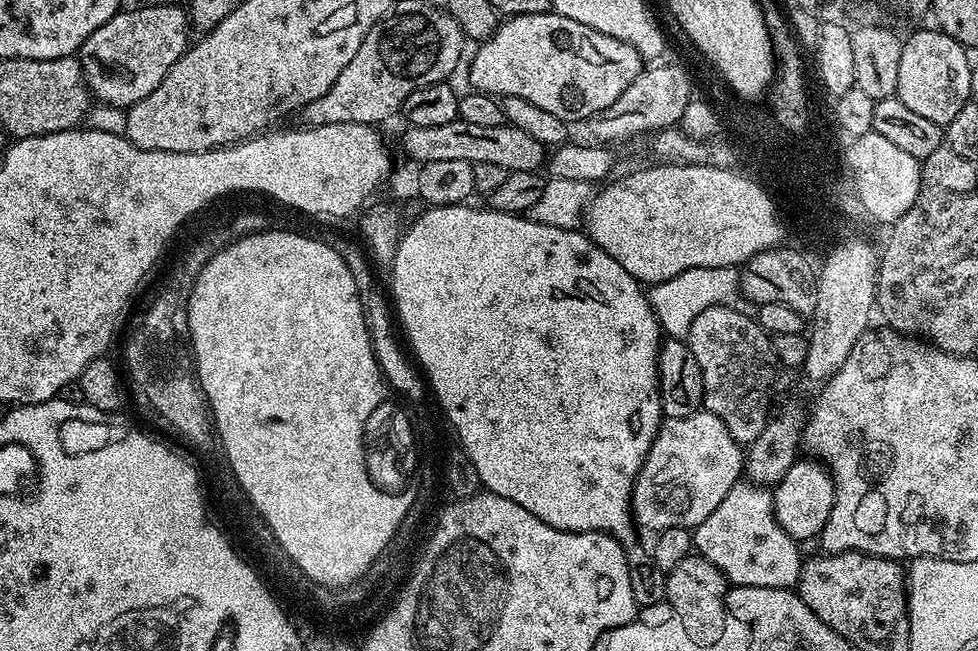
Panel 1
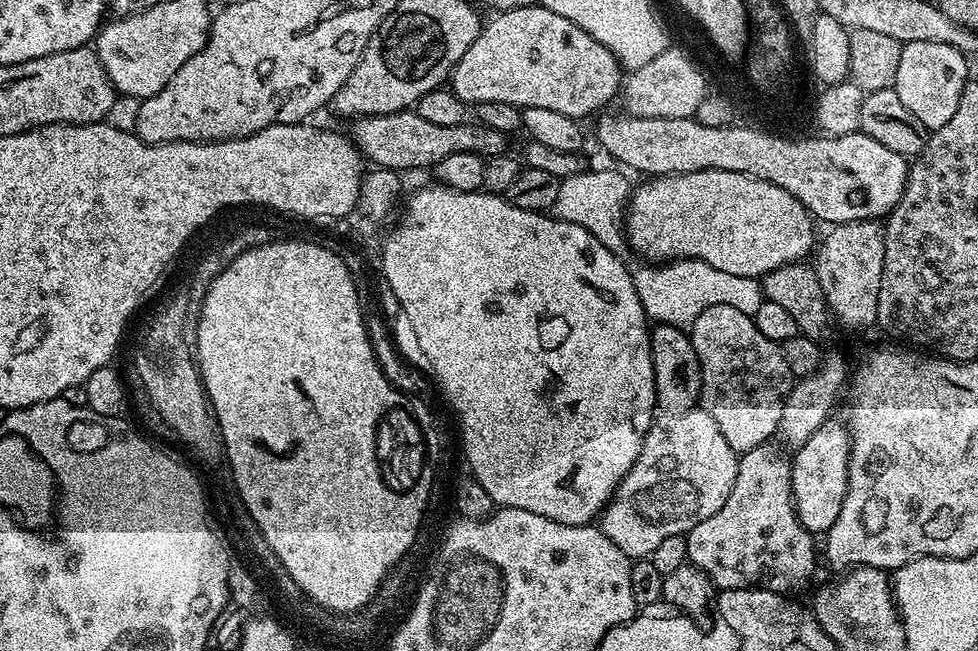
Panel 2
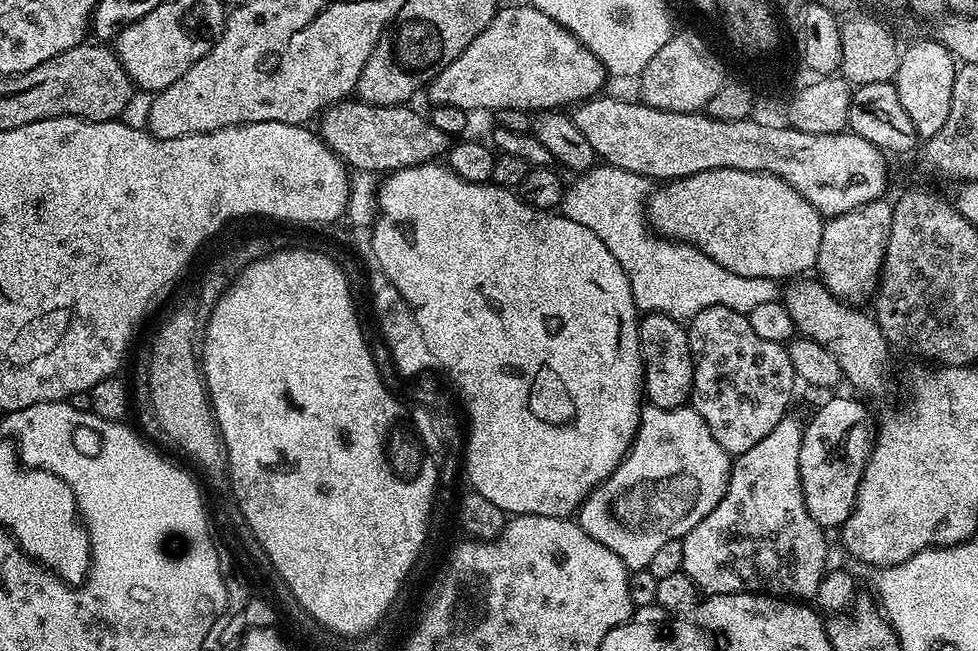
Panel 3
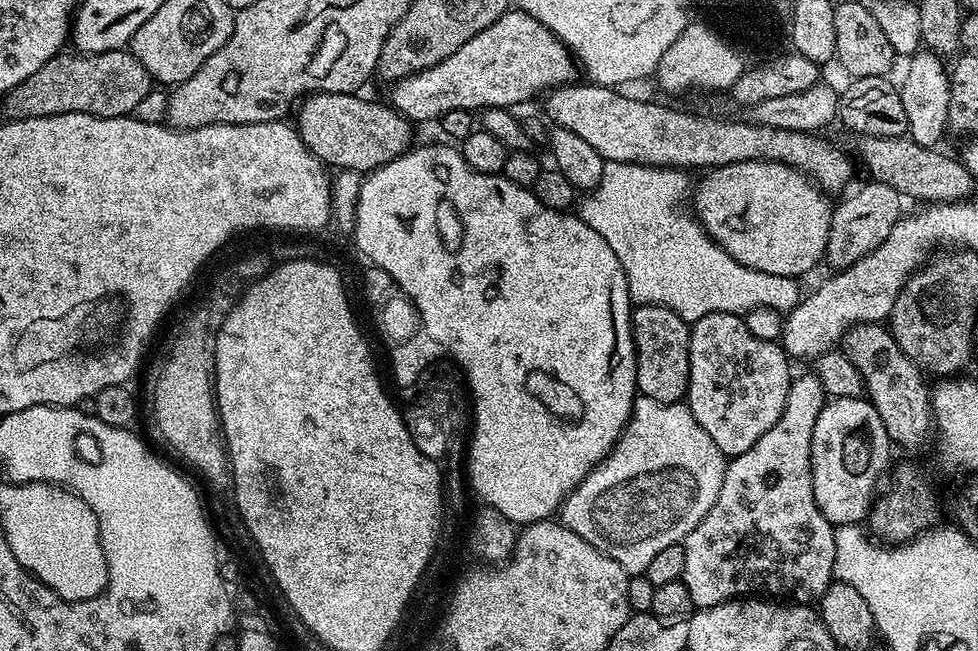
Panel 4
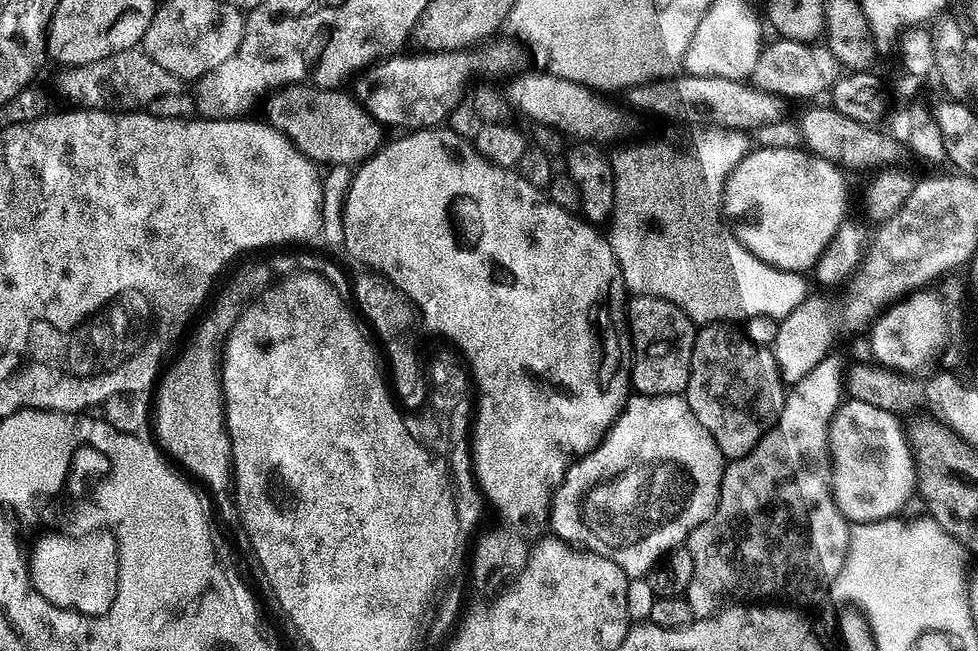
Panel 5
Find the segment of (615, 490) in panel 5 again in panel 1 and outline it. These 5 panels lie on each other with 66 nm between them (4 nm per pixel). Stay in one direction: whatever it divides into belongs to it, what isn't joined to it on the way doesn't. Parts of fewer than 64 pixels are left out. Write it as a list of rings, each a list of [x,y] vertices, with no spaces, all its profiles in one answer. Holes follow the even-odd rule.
[[[706,411],[695,412],[686,418],[677,420],[665,419],[656,432],[654,442],[650,446],[648,456],[636,476],[636,484],[632,488],[632,514],[637,525],[649,528],[652,534],[671,528],[694,530],[714,510],[718,510],[718,502],[730,494],[735,484],[741,483],[744,471],[745,453],[734,438],[730,438],[730,430],[722,423],[722,418]]]

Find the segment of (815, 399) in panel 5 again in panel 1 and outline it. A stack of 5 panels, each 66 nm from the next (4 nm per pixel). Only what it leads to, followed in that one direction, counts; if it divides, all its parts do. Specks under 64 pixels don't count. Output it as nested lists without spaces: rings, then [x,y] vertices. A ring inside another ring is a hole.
[[[751,482],[735,484],[730,490],[730,494],[726,494],[726,498],[722,498],[722,502],[718,502],[718,510],[714,510],[714,514],[710,514],[710,518],[703,520],[694,529],[692,546],[699,556],[714,562],[714,566],[718,566],[718,570],[722,570],[722,574],[728,579],[729,585],[737,588],[758,586],[759,588],[792,590],[800,583],[801,545],[792,540],[790,534],[786,534],[776,520],[776,516],[772,512],[772,492],[767,487]]]

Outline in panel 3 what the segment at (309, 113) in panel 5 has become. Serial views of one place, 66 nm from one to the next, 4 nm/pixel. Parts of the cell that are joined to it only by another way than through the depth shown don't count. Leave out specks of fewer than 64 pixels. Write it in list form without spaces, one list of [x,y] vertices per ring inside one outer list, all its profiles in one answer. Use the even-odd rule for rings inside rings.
[[[349,98],[332,105],[331,108],[325,108],[318,123],[320,123],[320,128],[318,127],[320,139],[338,159],[344,161],[352,170],[368,170],[377,174],[397,172],[403,168],[435,161],[437,158],[443,157],[450,147],[450,136],[434,126],[425,113],[423,116],[422,113],[415,112],[412,106],[399,104],[374,106],[365,104],[359,98]]]

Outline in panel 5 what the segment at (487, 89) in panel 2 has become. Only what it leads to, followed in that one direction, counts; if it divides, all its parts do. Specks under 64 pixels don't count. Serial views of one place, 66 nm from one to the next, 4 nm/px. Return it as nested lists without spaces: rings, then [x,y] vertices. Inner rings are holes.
[[[497,39],[488,56],[480,50],[461,50],[459,52],[424,52],[416,54],[420,56],[400,56],[402,54],[392,54],[387,58],[375,63],[367,69],[355,81],[356,89],[354,95],[365,110],[372,115],[382,126],[389,129],[400,128],[396,130],[427,130],[443,125],[447,121],[451,112],[462,103],[466,93],[469,91],[468,83],[475,78],[479,72],[484,72],[488,64],[492,68],[497,68],[500,72],[508,72],[520,60],[520,48],[516,44],[511,44],[508,40]]]

